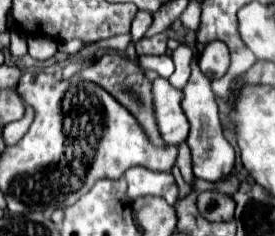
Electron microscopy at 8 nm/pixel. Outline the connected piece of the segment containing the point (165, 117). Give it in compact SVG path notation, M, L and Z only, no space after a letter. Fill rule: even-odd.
M155 78L151 92L153 92L153 112L163 142L173 146L185 142L189 134L189 122L181 110L183 98L181 90L173 88L165 78Z

